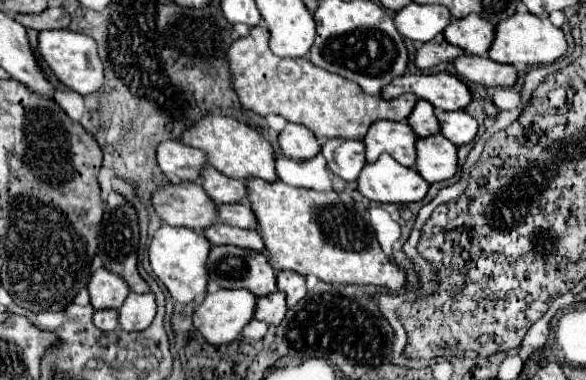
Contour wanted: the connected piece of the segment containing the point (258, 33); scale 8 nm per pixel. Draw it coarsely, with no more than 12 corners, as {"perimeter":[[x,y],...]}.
{"perimeter":[[250,28],[226,50],[242,108],[362,140],[418,96],[364,94]]}

